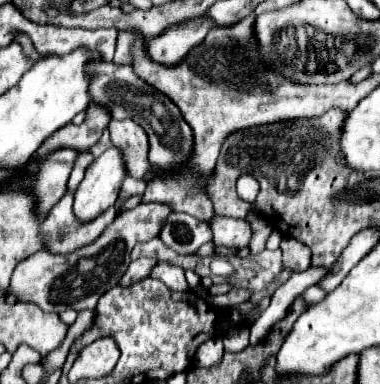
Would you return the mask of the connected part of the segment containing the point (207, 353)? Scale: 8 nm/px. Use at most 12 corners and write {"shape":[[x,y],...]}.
{"shape":[[221,338],[199,346],[197,366],[219,366],[225,350]]}

